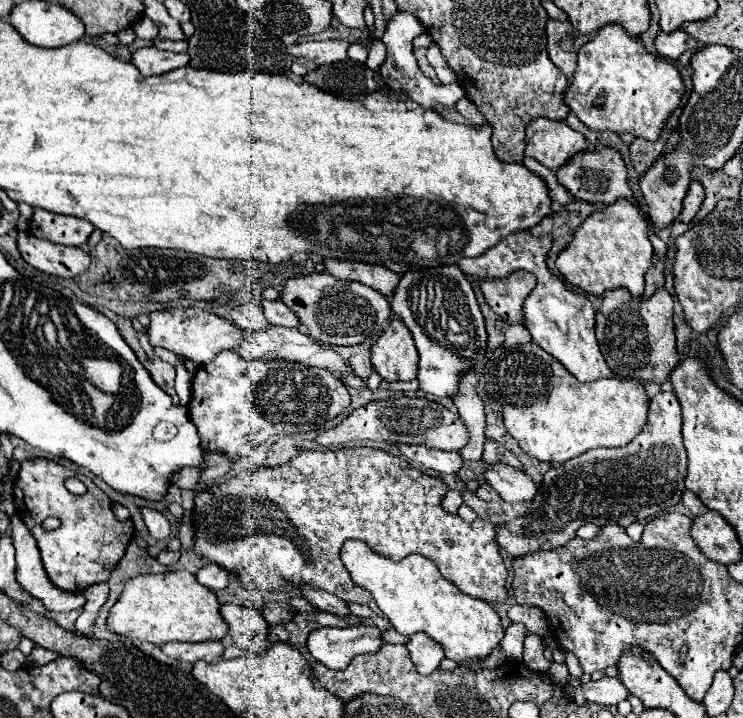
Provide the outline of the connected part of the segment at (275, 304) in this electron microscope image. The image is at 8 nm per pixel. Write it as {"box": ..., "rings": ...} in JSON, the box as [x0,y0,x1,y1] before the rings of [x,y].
{"box":[262,299,300,327],"rings":[[[262,299],[262,309],[264,309],[266,319],[272,325],[300,327],[300,321],[296,319],[296,313],[292,313],[292,309],[288,309],[280,299],[278,301],[266,301],[266,299]]]}

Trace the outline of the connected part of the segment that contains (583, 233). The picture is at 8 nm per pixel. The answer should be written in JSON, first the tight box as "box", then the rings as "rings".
{"box":[556,199,654,299],"rings":[[[628,199],[594,209],[576,229],[572,243],[558,255],[556,267],[564,279],[584,293],[602,295],[608,289],[626,287],[636,299],[644,291],[644,273],[652,265],[654,249],[648,239],[648,217]]]}

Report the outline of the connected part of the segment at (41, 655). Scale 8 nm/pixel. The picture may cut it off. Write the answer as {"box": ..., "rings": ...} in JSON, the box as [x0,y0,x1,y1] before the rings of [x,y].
{"box":[28,647,52,665],"rings":[[[34,647],[32,655],[30,655],[28,659],[30,659],[32,665],[44,665],[44,663],[52,661],[52,659],[50,659],[50,651],[48,651],[48,649],[42,649],[42,647]]]}

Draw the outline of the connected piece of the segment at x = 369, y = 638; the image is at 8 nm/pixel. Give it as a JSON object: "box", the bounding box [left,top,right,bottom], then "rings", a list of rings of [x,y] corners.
{"box":[308,625,384,669],"rings":[[[356,625],[346,629],[316,629],[308,635],[308,649],[316,661],[330,669],[344,669],[352,657],[362,653],[376,653],[384,645],[382,631],[374,625]]]}

